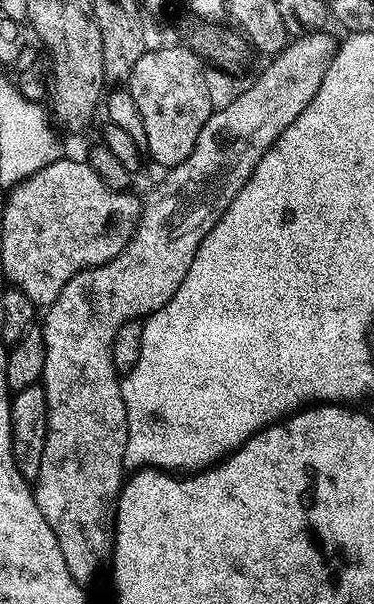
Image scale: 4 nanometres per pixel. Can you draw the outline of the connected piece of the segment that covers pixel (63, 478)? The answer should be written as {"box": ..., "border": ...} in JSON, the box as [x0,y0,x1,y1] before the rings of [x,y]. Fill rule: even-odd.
{"box":[35,32,339,587],"border":[[[324,32],[310,33],[308,35],[298,36],[296,39],[290,40],[285,49],[278,53],[276,57],[268,62],[269,66],[265,70],[258,72],[252,78],[251,83],[234,101],[229,101],[225,106],[214,108],[213,113],[209,117],[207,123],[203,123],[203,131],[199,131],[199,139],[195,139],[195,151],[191,151],[191,155],[187,155],[187,159],[183,163],[172,166],[168,170],[169,173],[161,181],[161,186],[150,195],[149,201],[144,202],[141,210],[141,223],[133,233],[132,239],[127,243],[124,251],[115,259],[111,259],[106,265],[99,265],[91,269],[82,269],[76,273],[69,282],[63,287],[63,291],[59,291],[59,295],[44,310],[45,323],[40,326],[43,339],[45,340],[45,366],[43,367],[43,384],[45,386],[45,394],[47,395],[47,407],[49,408],[49,430],[47,431],[47,443],[43,447],[43,463],[39,467],[39,475],[35,482],[35,496],[37,498],[37,506],[39,511],[43,511],[43,519],[47,519],[47,523],[51,527],[51,531],[55,531],[55,535],[59,539],[59,551],[63,551],[63,563],[67,563],[67,571],[71,571],[71,579],[75,579],[78,585],[89,587],[89,584],[97,577],[97,572],[101,569],[101,564],[108,562],[111,557],[111,522],[115,516],[115,506],[117,497],[121,493],[123,484],[123,476],[121,472],[126,472],[125,463],[125,444],[127,443],[127,407],[123,403],[123,395],[121,394],[122,378],[115,371],[113,360],[111,360],[111,343],[115,339],[115,331],[119,331],[119,327],[123,327],[123,323],[128,321],[136,321],[149,317],[155,311],[159,311],[171,299],[171,295],[175,295],[175,291],[179,291],[179,283],[183,283],[183,279],[187,279],[187,271],[191,271],[191,259],[195,259],[195,251],[199,247],[199,243],[209,232],[211,227],[215,227],[215,223],[219,223],[219,219],[227,211],[227,207],[231,207],[231,203],[235,199],[235,195],[239,195],[239,191],[243,191],[243,187],[251,179],[251,175],[255,171],[255,167],[263,159],[263,155],[273,144],[279,139],[279,135],[283,135],[283,131],[287,131],[287,127],[291,127],[291,123],[295,123],[295,119],[299,119],[299,115],[303,115],[303,111],[311,103],[311,99],[315,99],[315,95],[319,91],[319,87],[325,84],[325,76],[327,75],[327,67],[331,63],[331,59],[337,54],[339,44],[338,38],[325,37]]]}

